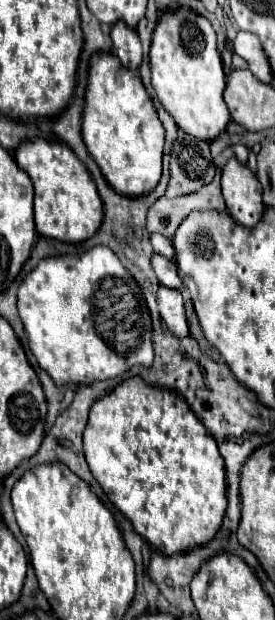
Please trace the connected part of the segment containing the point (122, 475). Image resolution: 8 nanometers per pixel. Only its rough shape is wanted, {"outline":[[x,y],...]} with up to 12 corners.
{"outline":[[183,397],[93,403],[89,469],[159,553],[215,537],[225,463]]}

